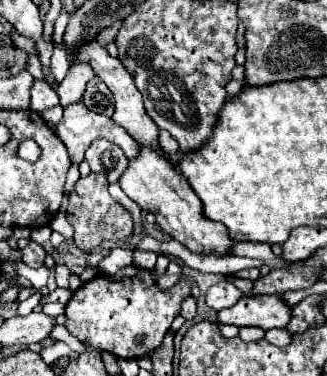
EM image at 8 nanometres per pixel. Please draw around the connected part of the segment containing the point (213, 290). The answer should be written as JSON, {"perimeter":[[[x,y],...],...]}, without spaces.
{"perimeter":[[[221,280],[219,284],[211,286],[205,300],[207,306],[211,306],[213,310],[223,310],[223,308],[231,308],[239,298],[241,298],[241,290],[237,290],[229,280]]]}

